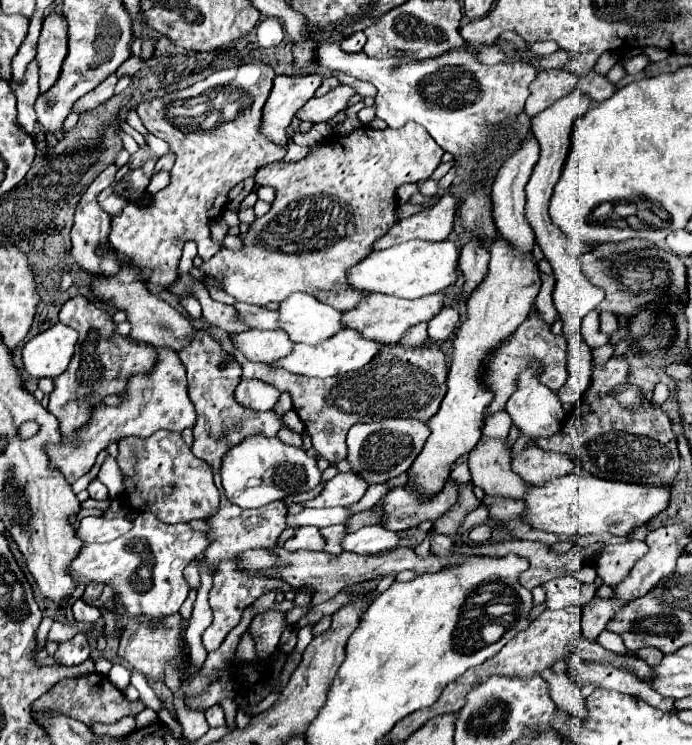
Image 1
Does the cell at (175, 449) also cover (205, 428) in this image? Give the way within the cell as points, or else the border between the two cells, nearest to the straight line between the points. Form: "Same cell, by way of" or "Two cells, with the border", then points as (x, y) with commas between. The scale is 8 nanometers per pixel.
Two cells, with the border (191, 448), (194, 456), (201, 458), (206, 464), (210, 465), (215, 486), (219, 489)

